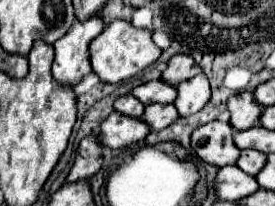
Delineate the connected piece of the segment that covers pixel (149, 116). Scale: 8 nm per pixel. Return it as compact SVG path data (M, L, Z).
M150 104L150 106L146 106L146 110L140 116L140 120L144 120L150 130L162 130L162 128L170 126L172 122L176 122L178 114L176 114L172 104L166 104L166 106Z

